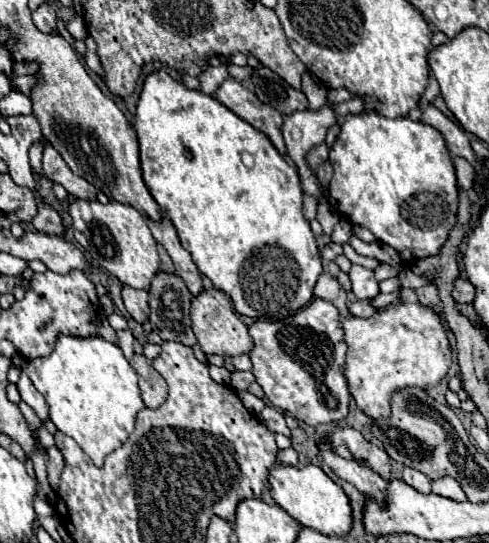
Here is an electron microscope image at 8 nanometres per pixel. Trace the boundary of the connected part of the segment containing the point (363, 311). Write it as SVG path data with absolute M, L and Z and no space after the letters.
M353 301L349 303L349 313L355 317L371 317L375 313L375 307L369 301Z

